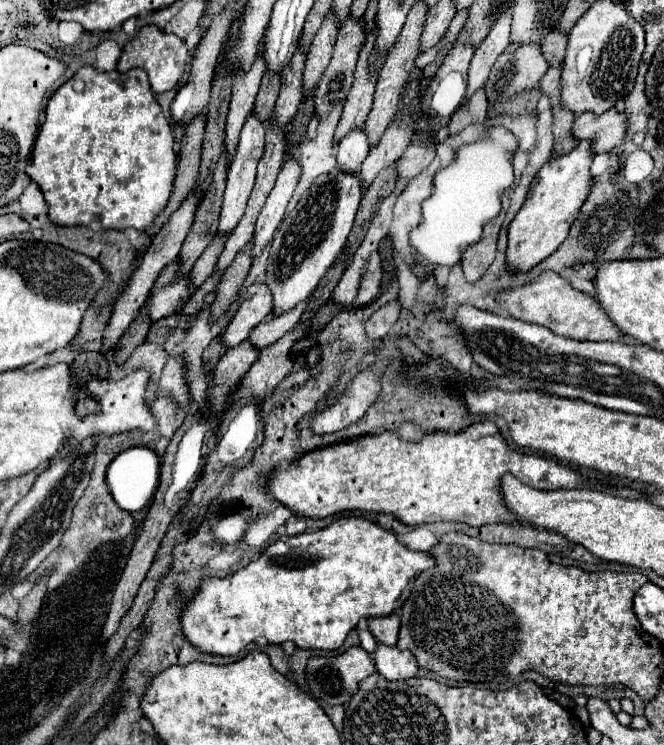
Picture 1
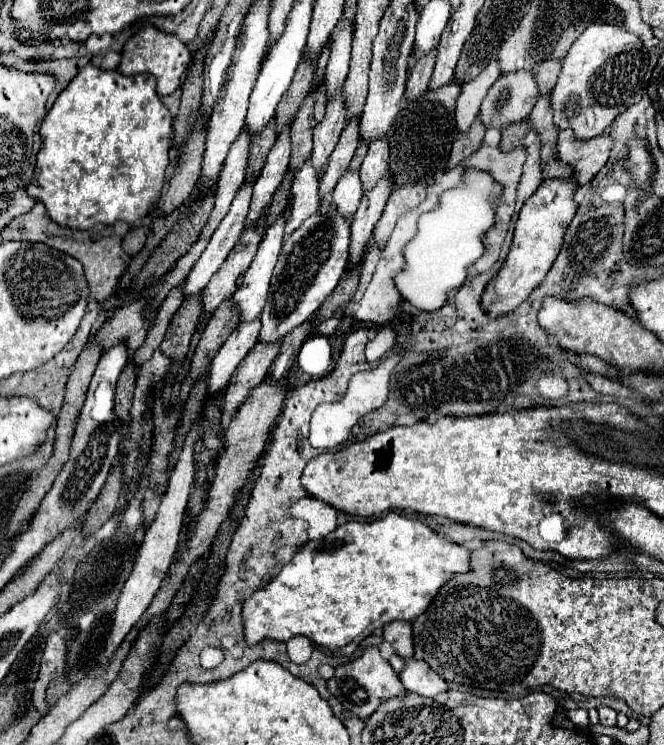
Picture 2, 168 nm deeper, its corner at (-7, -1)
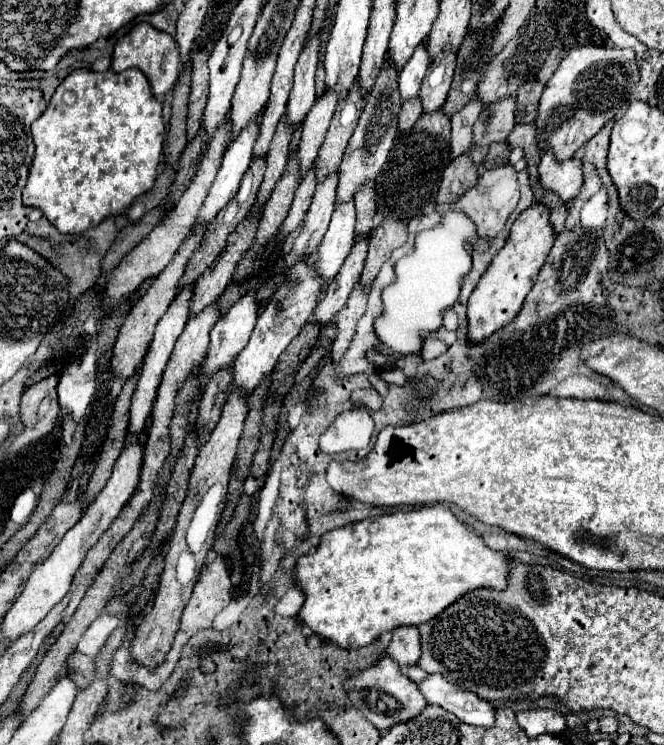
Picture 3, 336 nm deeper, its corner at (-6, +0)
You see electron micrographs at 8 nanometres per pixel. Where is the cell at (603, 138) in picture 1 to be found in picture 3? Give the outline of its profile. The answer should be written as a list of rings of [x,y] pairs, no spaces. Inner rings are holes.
[[[545,152],[539,164],[539,176],[543,188],[551,188],[561,200],[573,200],[583,186],[583,160],[571,158],[557,162],[553,152]]]

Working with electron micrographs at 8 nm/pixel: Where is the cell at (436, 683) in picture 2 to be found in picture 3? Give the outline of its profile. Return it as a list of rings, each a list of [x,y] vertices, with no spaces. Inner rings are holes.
[[[429,674],[419,684],[421,694],[429,704],[437,704],[447,712],[453,712],[461,722],[473,726],[493,726],[493,704],[479,698],[477,694],[459,688],[459,684],[451,684],[443,680],[439,674]]]

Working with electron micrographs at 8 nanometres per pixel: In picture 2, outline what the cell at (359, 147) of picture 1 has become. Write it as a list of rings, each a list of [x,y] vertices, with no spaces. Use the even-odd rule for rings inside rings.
[[[348,171],[340,179],[340,185],[336,185],[332,197],[334,197],[332,203],[338,215],[342,215],[344,219],[352,219],[362,199],[362,183],[358,177],[358,171]]]

